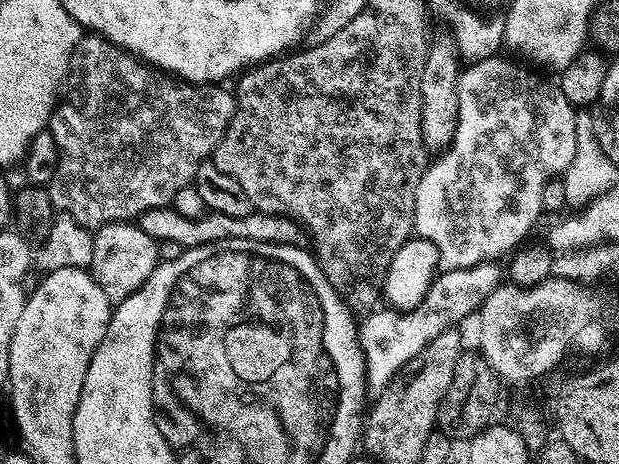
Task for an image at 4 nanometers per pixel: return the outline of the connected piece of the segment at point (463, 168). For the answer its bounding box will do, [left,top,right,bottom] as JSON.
[414,56,578,270]

